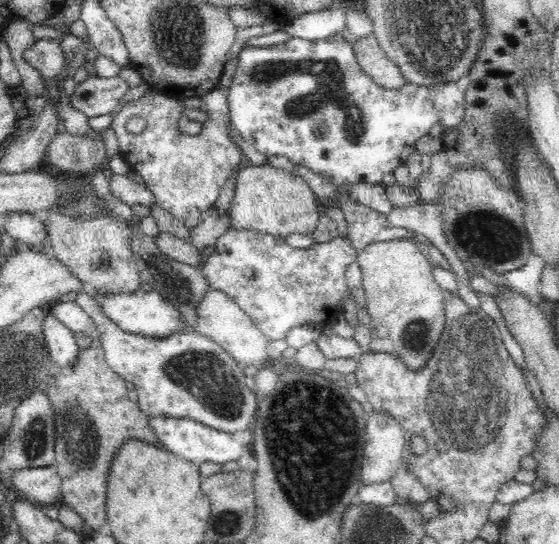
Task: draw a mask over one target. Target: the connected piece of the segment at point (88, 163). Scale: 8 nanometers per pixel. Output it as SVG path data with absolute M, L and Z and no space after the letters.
M66 130L51 137L45 152L53 169L75 176L91 176L105 156L102 137L91 140L88 135L72 135Z

